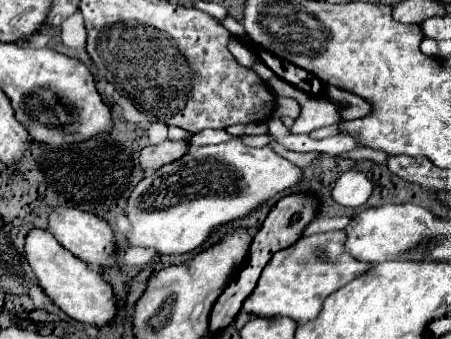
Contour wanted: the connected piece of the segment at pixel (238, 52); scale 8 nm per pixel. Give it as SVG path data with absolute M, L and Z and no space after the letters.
M232 37L230 39L230 45L228 45L228 49L230 49L230 53L236 57L236 61L242 65L242 67L248 67L248 69L252 69L252 65L254 65L255 56L236 39L236 37Z

